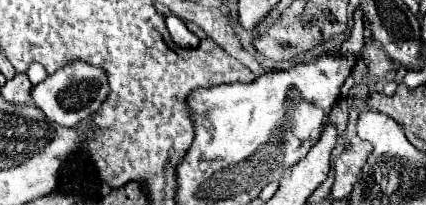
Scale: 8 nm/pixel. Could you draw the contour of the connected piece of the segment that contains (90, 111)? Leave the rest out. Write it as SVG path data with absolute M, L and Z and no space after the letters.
M72 63L70 67L50 75L44 83L32 87L30 103L36 105L50 121L62 127L76 127L98 111L108 91L106 75L102 75L102 71L96 71L96 67L86 67L86 63Z

